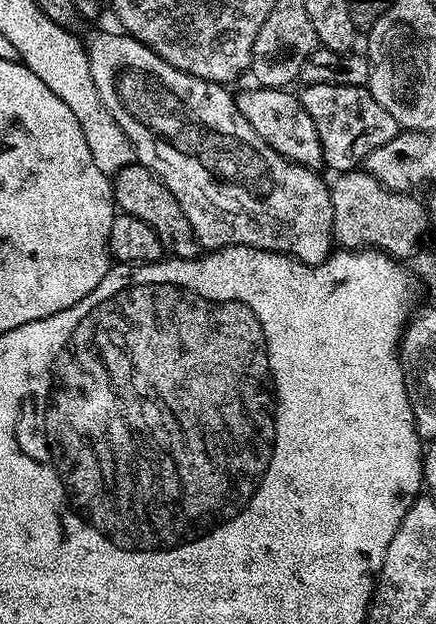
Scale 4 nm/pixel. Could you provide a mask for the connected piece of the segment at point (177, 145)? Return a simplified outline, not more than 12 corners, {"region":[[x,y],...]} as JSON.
{"region":[[126,33],[85,46],[200,248],[333,254],[318,170],[222,83]]}

